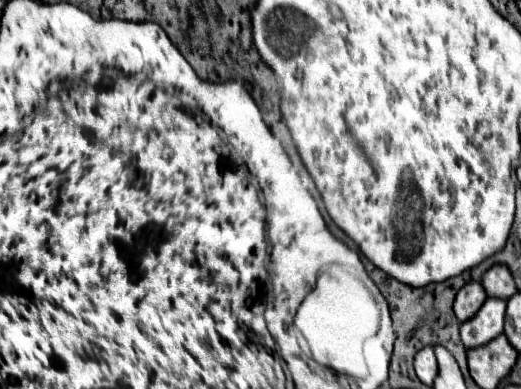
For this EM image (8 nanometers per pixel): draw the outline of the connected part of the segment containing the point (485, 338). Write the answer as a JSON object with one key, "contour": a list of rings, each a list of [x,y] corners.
{"contour":[[[486,298],[478,314],[460,326],[460,338],[466,350],[484,346],[504,332],[504,300]]]}

